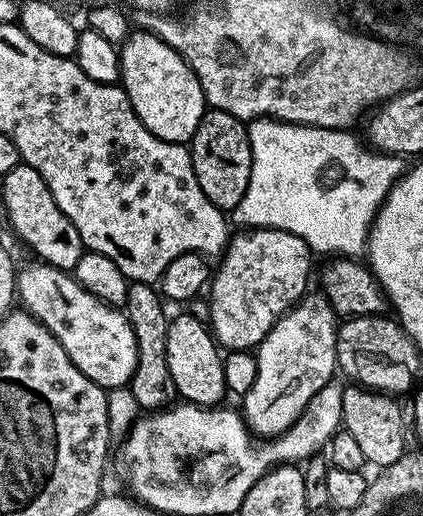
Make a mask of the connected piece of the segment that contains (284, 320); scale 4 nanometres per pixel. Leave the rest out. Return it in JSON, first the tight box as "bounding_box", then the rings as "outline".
{"bounding_box":[241,295,337,438],"outline":[[[304,295],[294,308],[288,308],[278,322],[265,334],[265,338],[257,346],[254,353],[257,362],[257,378],[253,378],[253,386],[241,398],[241,415],[247,427],[259,438],[274,438],[284,432],[305,410],[309,398],[321,390],[321,386],[332,383],[337,372],[335,347],[337,346],[337,317],[331,308],[331,301],[326,295]]]}

